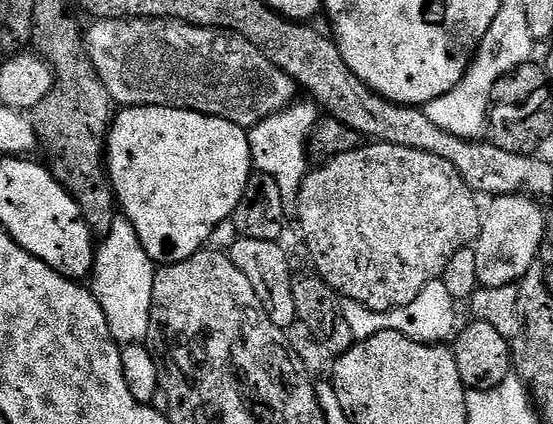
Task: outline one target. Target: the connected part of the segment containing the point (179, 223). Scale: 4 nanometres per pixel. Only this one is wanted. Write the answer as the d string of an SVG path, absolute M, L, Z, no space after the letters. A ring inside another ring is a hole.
M125 107L111 120L111 130L107 132L105 166L107 178L111 180L111 190L115 193L118 206L137 233L145 253L149 253L151 262L156 265L184 263L189 257L193 257L198 251L202 251L208 246L207 238L222 223L226 224L230 220L231 214L237 209L237 201L241 201L241 193L245 193L245 185L253 173L251 137L244 128L233 125L221 117L202 115L196 111L173 109L172 107Z

